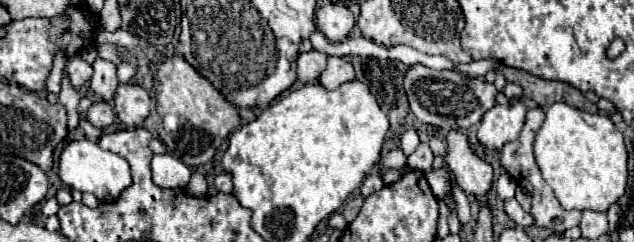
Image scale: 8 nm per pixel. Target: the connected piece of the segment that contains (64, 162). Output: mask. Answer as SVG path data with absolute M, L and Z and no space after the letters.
M89 139L73 141L65 147L65 151L61 153L61 173L59 173L59 177L61 177L63 183L67 183L75 191L93 193L101 203L117 201L121 197L121 193L127 187L133 185L129 163L121 155L105 151Z

